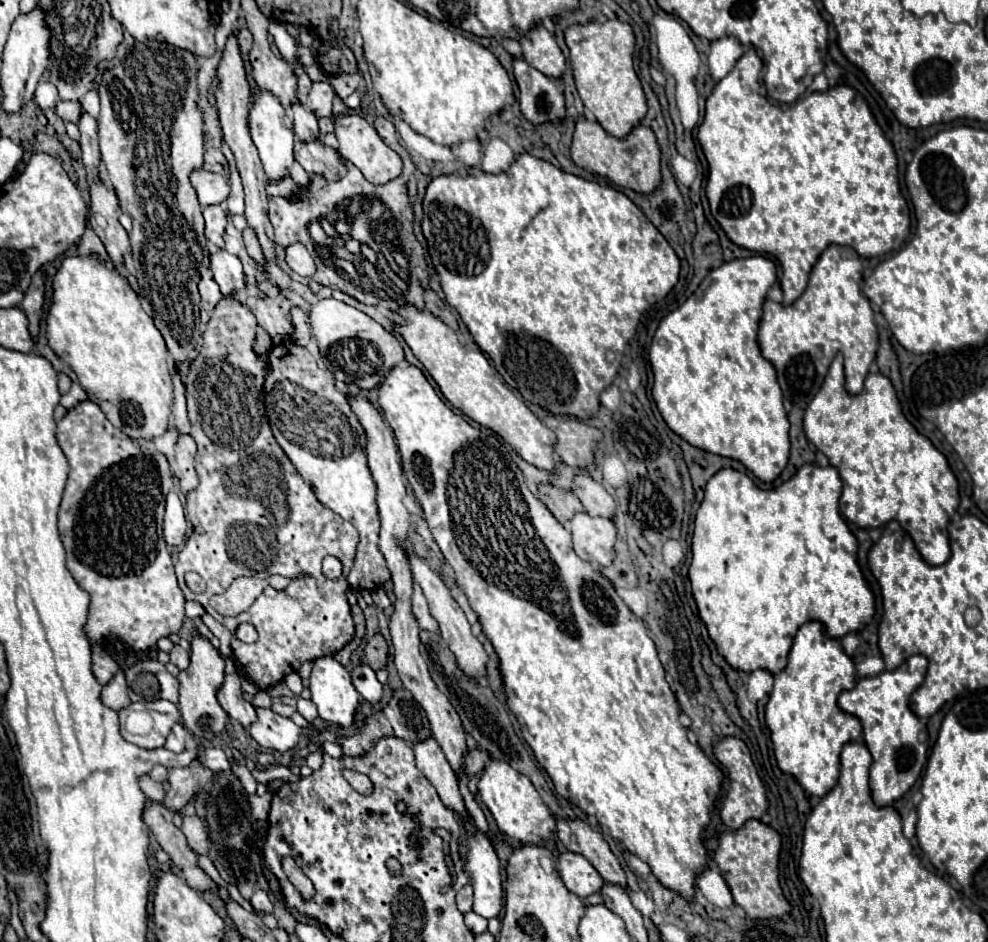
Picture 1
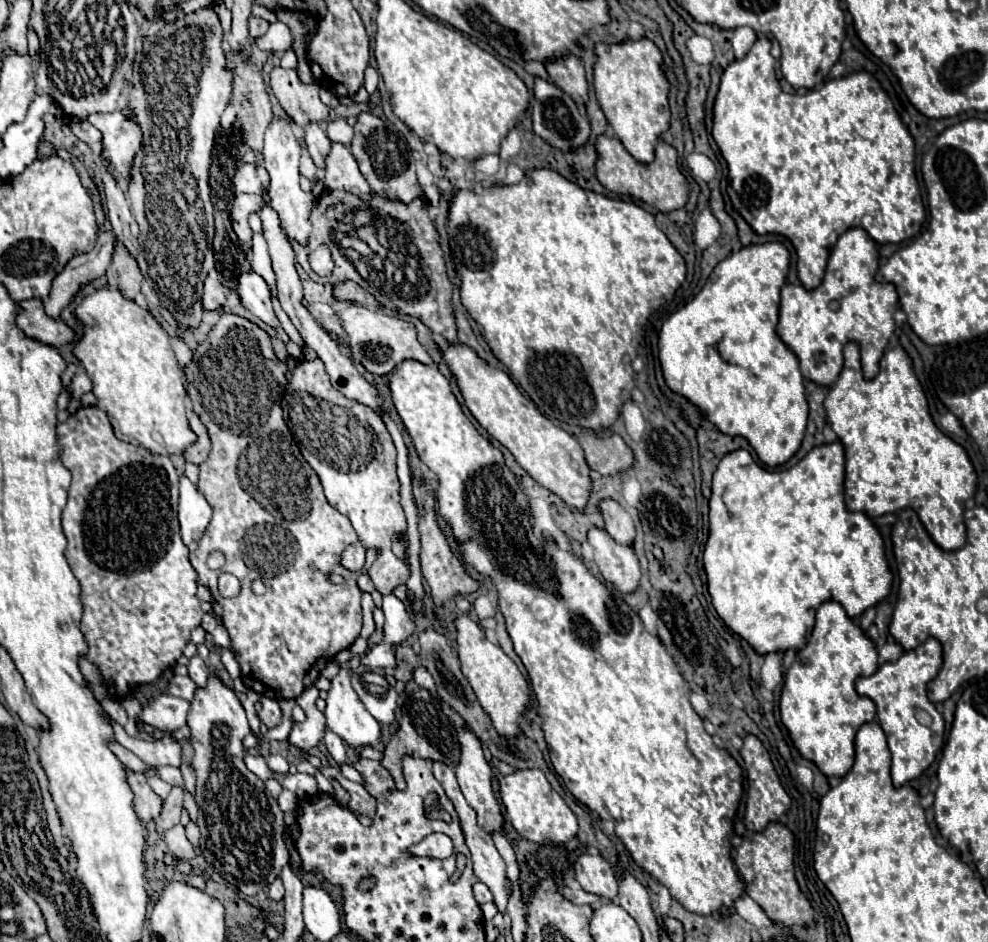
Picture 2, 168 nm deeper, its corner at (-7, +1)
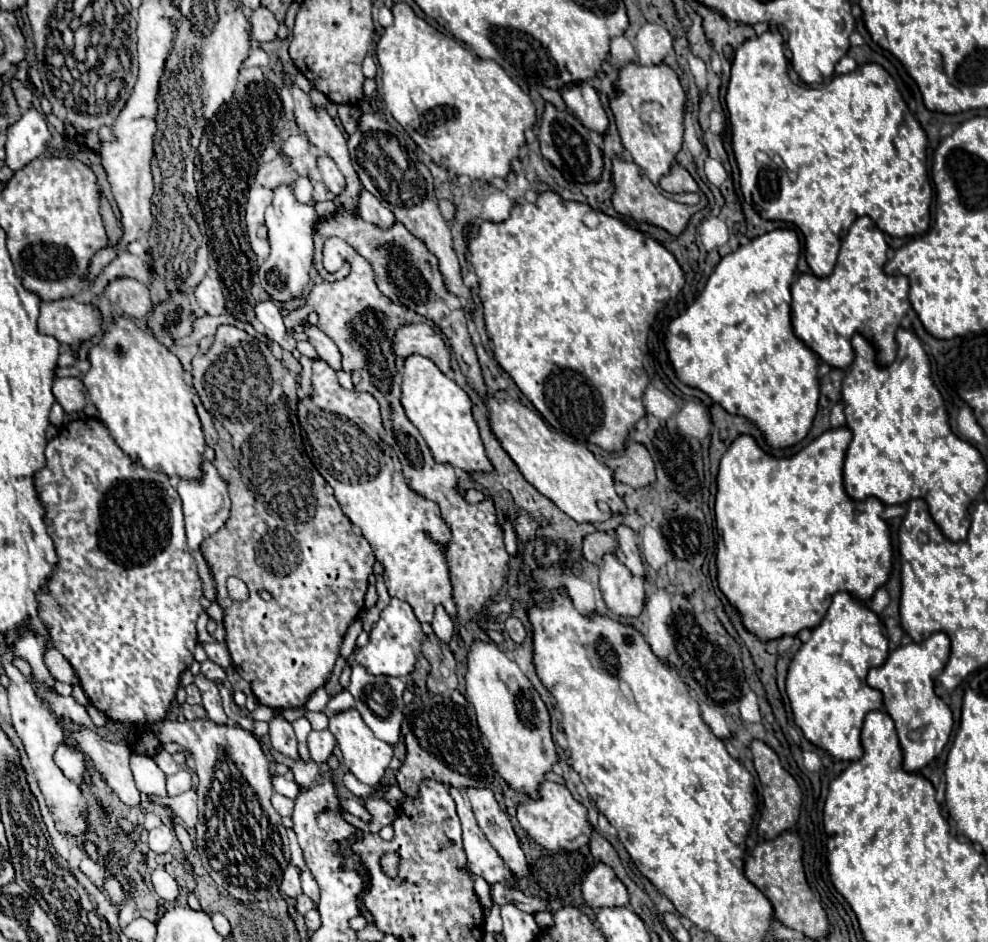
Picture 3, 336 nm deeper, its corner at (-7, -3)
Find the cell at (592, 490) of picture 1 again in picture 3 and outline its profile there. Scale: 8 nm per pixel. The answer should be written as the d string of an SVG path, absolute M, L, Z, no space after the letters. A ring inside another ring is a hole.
M619 526L617 528L617 540L619 540L619 548L615 552L617 560L621 564L625 564L635 576L645 576L645 564L641 560L639 554L639 546L637 546L637 536L631 528L627 526Z

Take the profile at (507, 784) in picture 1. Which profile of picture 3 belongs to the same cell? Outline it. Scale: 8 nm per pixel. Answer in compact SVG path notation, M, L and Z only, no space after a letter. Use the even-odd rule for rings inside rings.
M543 782L539 792L541 792L539 800L527 798L517 810L517 820L527 830L527 834L537 844L541 844L543 848L547 848L551 852L579 850L581 846L589 844L593 828L591 828L589 818L587 818L587 808L571 796L567 786L561 786L555 782Z

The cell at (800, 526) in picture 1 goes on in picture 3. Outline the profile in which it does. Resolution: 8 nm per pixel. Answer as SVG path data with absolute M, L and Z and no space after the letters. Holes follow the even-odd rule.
M847 426L829 428L791 458L775 458L753 436L741 434L721 458L715 522L721 530L723 548L717 550L717 580L727 600L741 612L743 626L763 642L815 628L833 594L849 592L865 600L889 578L893 556L889 526L881 516L885 504L873 496L851 500L843 488L843 460L849 442L851 430Z

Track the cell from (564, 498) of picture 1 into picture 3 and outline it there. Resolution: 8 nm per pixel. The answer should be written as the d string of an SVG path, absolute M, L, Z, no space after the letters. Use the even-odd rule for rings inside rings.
M595 532L595 534L585 536L583 556L587 562L601 564L601 558L605 554L613 554L615 550L617 550L617 540L613 536L609 536L607 532Z

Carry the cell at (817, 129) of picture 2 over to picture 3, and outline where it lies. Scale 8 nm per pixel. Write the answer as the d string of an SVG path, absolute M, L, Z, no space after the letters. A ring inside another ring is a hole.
M767 30L761 36L745 40L737 48L725 102L745 200L761 216L791 222L803 232L805 258L815 276L823 278L833 272L841 242L859 216L867 214L883 232L899 238L923 234L929 228L933 188L925 166L927 134L905 104L895 78L883 66L863 64L849 74L835 76L821 88L797 86L787 74L781 32ZM757 152L765 152L769 158L781 156L785 168L795 172L797 180L791 180L775 162L769 166L757 162Z

